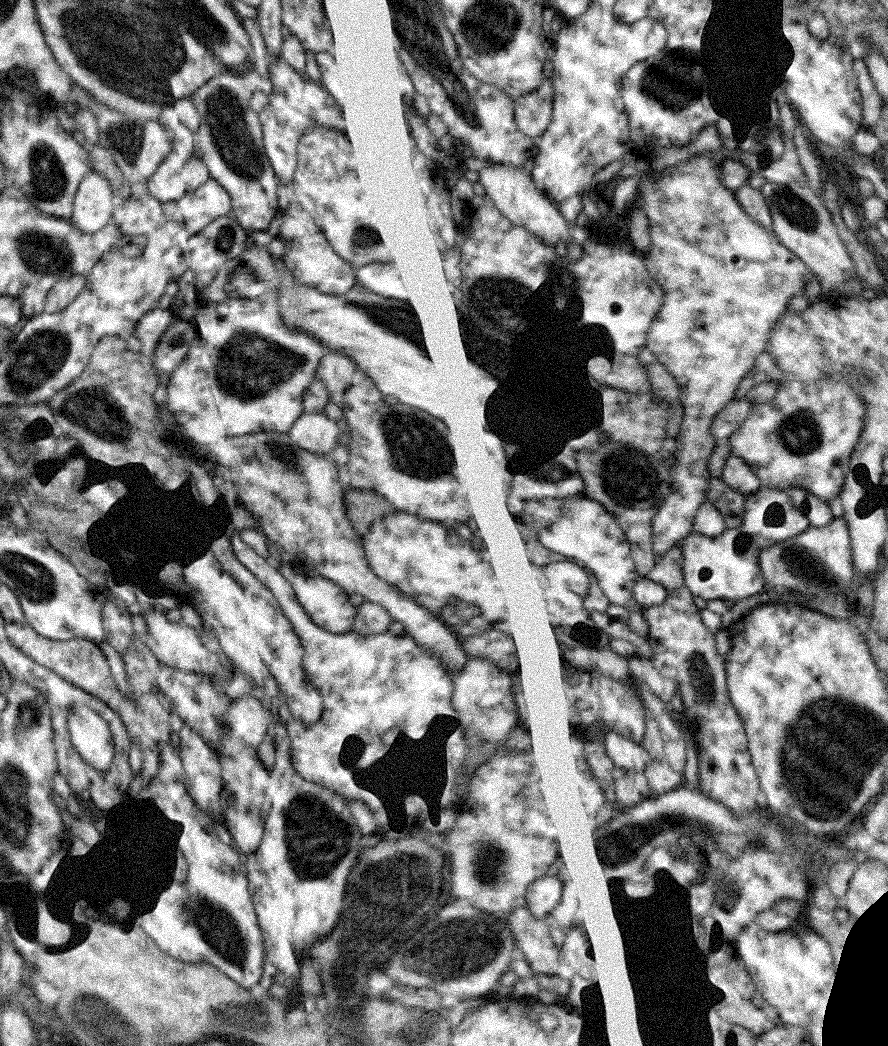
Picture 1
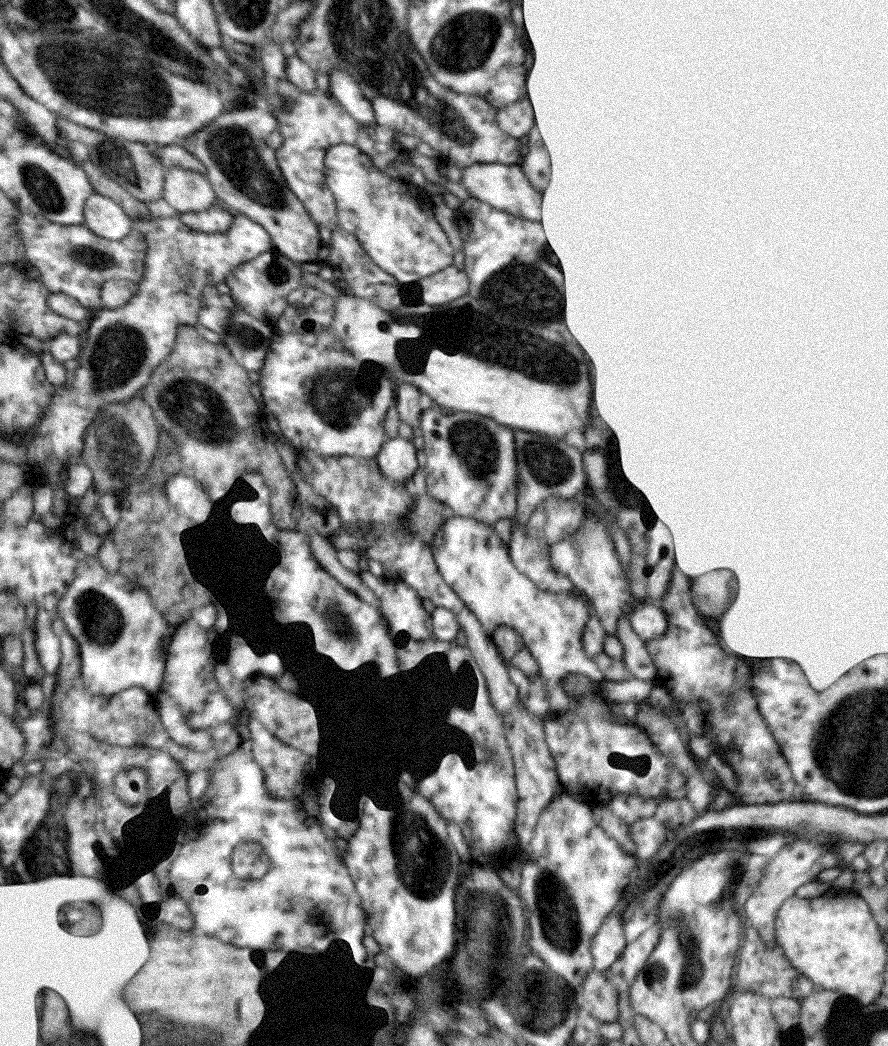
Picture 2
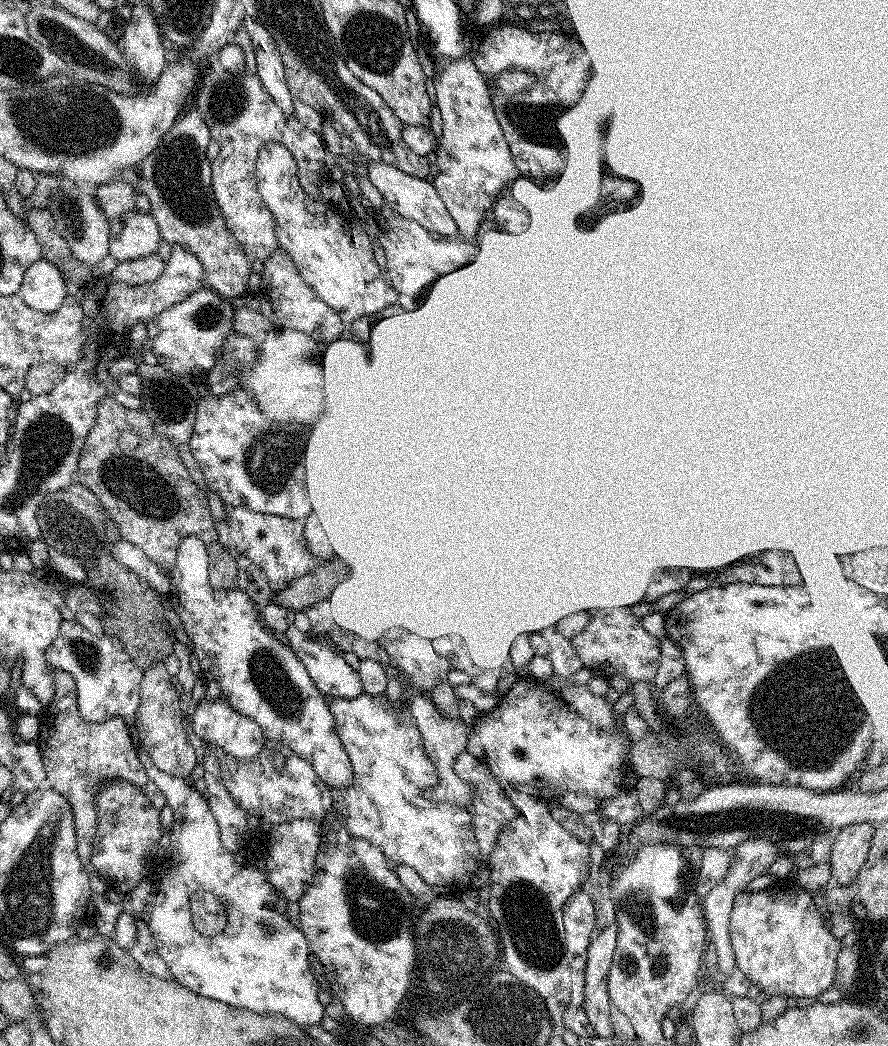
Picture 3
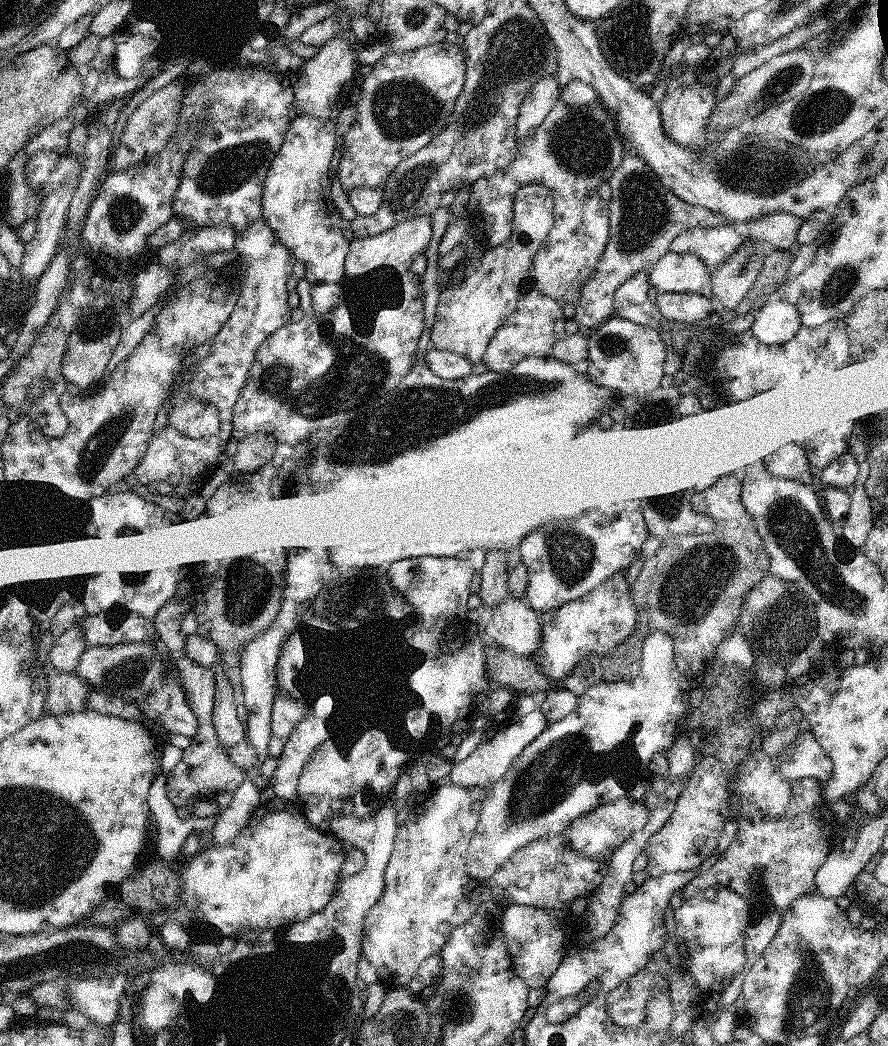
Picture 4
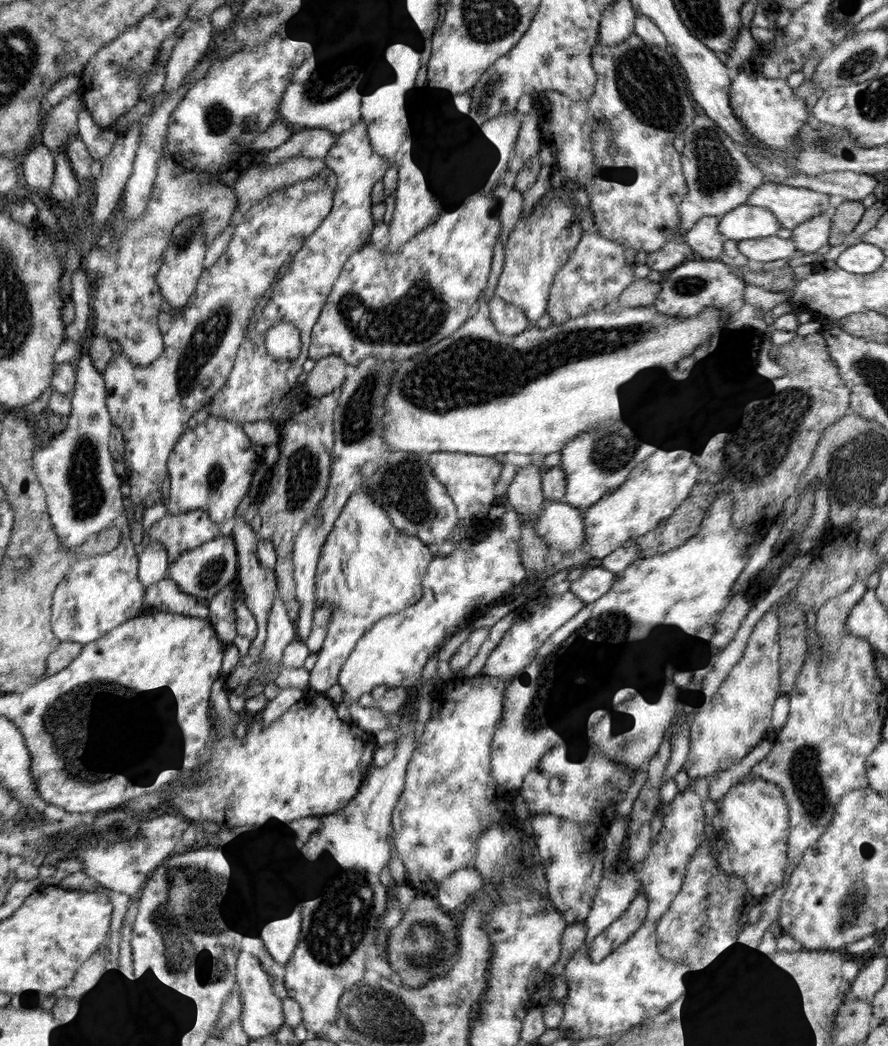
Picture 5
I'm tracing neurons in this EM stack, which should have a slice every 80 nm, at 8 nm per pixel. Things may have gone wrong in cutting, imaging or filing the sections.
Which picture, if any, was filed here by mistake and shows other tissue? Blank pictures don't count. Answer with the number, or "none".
none

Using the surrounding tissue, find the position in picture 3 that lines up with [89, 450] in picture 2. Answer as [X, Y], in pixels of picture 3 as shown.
[43, 525]

